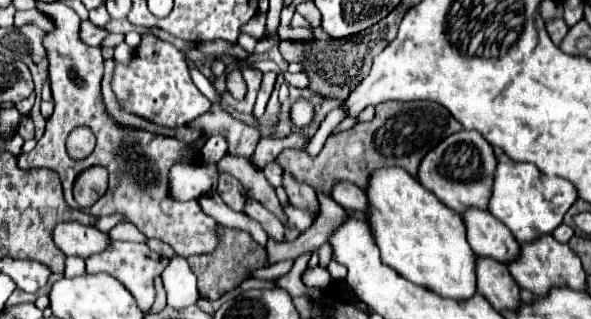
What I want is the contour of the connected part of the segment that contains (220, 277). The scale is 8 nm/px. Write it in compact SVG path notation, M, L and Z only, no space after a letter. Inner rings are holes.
M221 227L221 243L219 243L219 247L213 253L209 253L209 255L191 257L189 263L191 263L193 273L197 275L201 297L217 299L225 291L231 291L241 281L245 281L247 279L247 269L251 269L251 267L265 267L267 259L265 259L265 249L259 243L255 243L249 233Z

